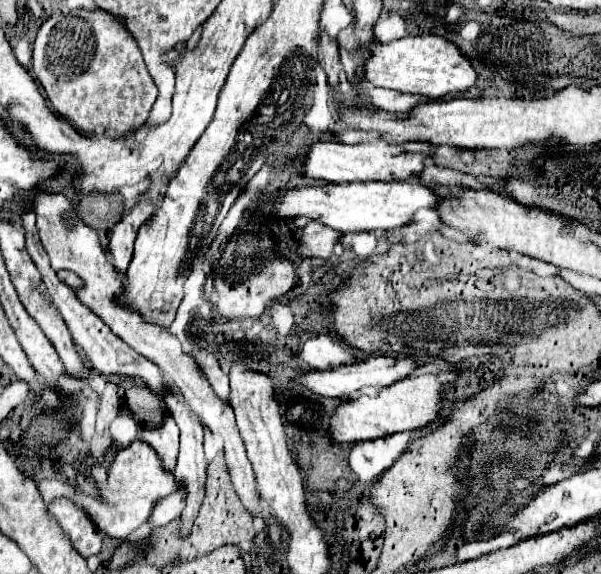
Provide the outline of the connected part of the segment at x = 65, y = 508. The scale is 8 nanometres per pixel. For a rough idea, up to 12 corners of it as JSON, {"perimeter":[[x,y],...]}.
{"perimeter":[[63,497],[47,503],[79,555],[101,551],[103,539],[83,509]]}

